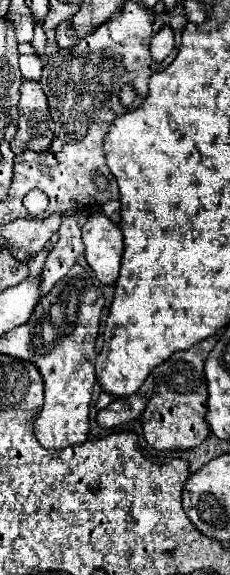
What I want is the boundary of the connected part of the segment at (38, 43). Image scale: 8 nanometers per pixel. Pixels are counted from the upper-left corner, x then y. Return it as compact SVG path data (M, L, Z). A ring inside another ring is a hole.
M42 21L35 23L34 36L31 44L35 48L38 55L42 55L46 48L46 34L42 29Z

